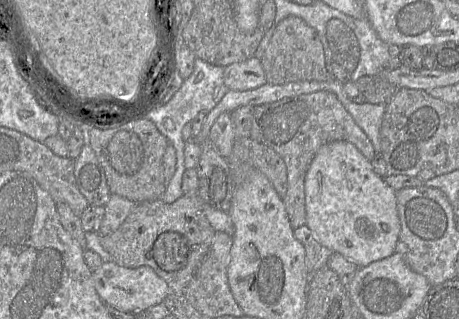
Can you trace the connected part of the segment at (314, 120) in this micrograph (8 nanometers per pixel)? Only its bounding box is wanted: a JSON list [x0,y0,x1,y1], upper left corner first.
[250,91,375,229]

